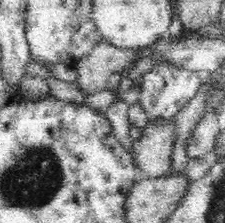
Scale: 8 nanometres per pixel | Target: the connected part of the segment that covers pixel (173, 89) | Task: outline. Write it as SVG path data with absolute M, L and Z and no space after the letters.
M158 65L142 77L139 101L148 118L175 116L200 88L201 75L175 65Z

